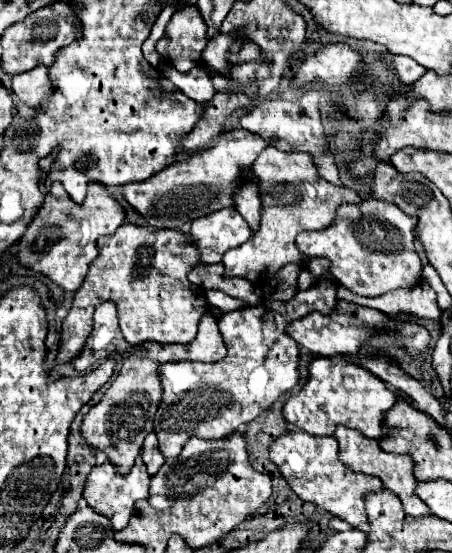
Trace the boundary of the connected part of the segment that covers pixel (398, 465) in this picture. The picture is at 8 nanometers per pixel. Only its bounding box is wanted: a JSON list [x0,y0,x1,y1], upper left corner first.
[334,428,430,516]

